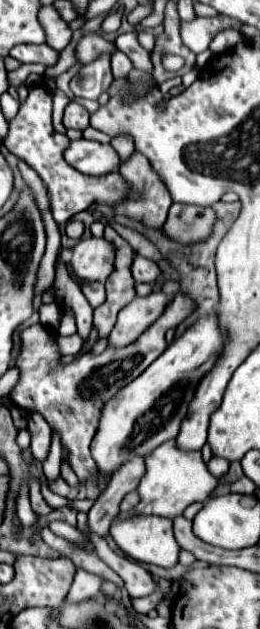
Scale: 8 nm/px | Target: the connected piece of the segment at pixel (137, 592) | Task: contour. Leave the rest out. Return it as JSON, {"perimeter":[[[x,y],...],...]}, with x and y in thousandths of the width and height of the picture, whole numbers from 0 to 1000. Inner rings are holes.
{"perimeter":[[[373,857],[365,879],[473,921],[481,936],[512,952],[565,949],[565,946],[604,940],[604,927],[581,917],[581,911],[558,908],[527,892],[504,892],[488,886],[458,886],[450,879],[435,879],[404,857]]]}

